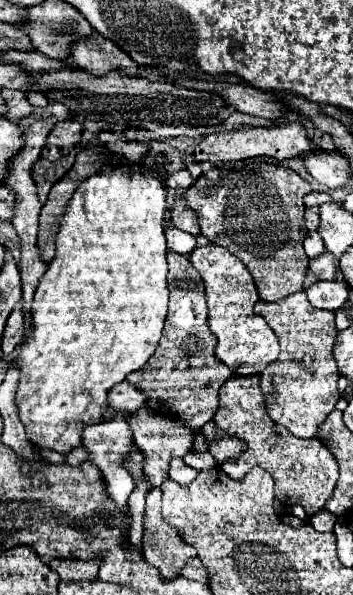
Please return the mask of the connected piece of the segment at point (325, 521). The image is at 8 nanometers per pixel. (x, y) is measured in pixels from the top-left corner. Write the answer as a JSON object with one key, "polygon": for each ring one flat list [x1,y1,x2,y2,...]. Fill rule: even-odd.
{"polygon":[[321,509,309,517,309,523,315,527,315,531,333,531,335,521,337,521,337,517,331,515,331,511,327,511,327,509]]}

